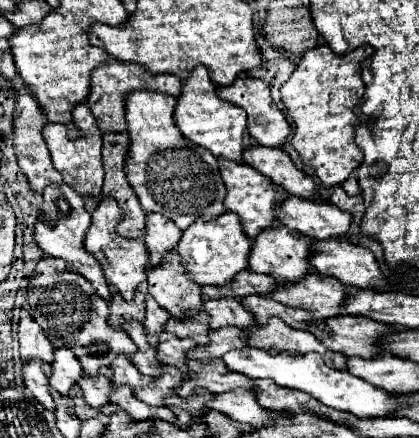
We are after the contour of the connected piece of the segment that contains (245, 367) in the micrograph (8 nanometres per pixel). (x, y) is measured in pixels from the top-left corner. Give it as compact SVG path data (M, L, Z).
M244 346L242 350L232 350L232 352L224 354L222 360L232 372L240 372L248 378L270 378L278 386L302 390L302 392L314 396L316 400L320 400L322 404L336 408L336 410L350 412L358 418L378 418L378 416L386 418L398 406L398 398L394 394L388 394L382 388L376 388L376 386L368 384L366 380L352 376L350 372L336 372L334 368L328 368L324 364L324 360L320 360L320 356L316 356L316 352L310 352L308 356L296 356L296 354L288 354L288 352L276 352L274 348L260 350L260 348Z

